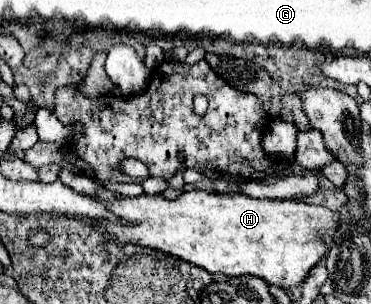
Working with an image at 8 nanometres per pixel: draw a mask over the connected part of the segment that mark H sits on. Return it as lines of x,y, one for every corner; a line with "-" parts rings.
190,190
190,192
184,192
180,194
178,198
174,200
166,200
166,198
160,198
160,196
150,196
150,194
142,194
142,196
136,196
136,198
124,198
120,202
108,202
108,208
110,212
114,212
116,216
120,216
122,220
126,220
126,224
102,224
98,222
106,232
108,232
108,238
116,238
118,244
126,244
126,242
132,242
132,244
140,244
140,246
148,246
148,248
156,248
156,250
162,250
166,254
172,254
176,258
182,258
190,264
196,264
208,272
220,272
224,276
244,276
244,274
252,274
252,276
258,276
262,280
266,280
270,286
280,286
280,288
294,288
294,286
300,286
306,282
306,278
310,276
310,270
318,264
318,260
322,260
326,256
326,250
330,250
330,238
334,236
334,230
338,230
338,222
340,222
340,214
326,208
326,206
314,206
314,204
306,204
306,202
300,202
300,200
270,200
270,198
252,198
252,196
244,196
244,194
214,194
214,192
208,192
208,190

